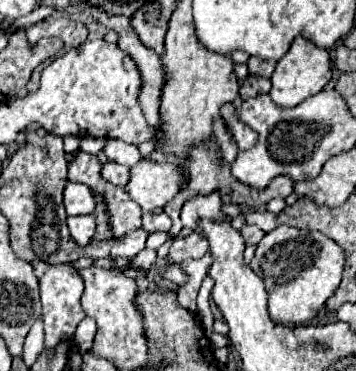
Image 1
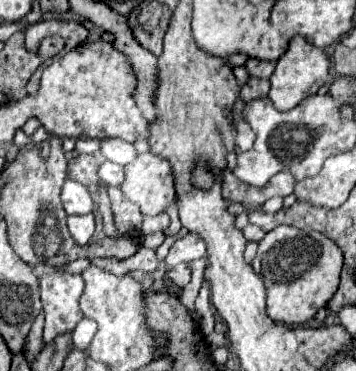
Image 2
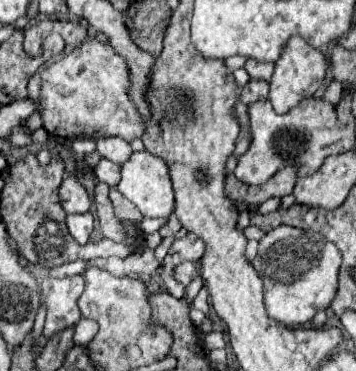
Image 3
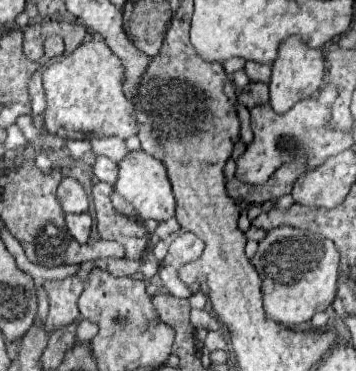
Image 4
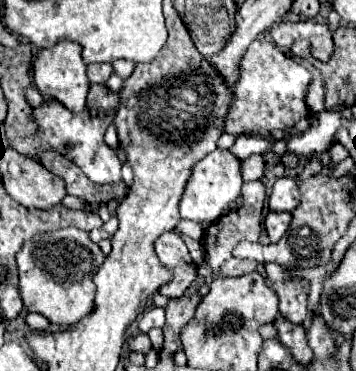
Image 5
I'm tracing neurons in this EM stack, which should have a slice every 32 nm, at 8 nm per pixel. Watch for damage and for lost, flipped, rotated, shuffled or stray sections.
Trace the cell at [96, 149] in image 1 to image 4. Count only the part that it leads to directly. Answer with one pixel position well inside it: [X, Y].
[77, 147]

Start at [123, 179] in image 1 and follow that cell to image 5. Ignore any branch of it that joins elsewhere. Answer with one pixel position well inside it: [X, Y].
[251, 169]

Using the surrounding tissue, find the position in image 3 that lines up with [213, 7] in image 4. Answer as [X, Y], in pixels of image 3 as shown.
[213, 7]

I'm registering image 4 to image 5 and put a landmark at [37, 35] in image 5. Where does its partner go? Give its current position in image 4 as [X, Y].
[318, 35]

